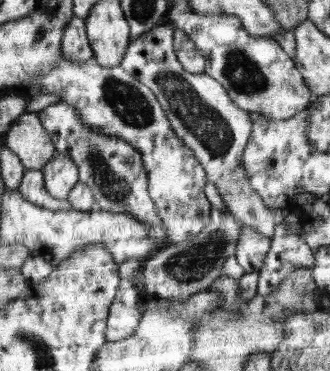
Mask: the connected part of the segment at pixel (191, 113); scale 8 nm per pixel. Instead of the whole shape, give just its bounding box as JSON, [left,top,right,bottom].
[120,20,278,239]

